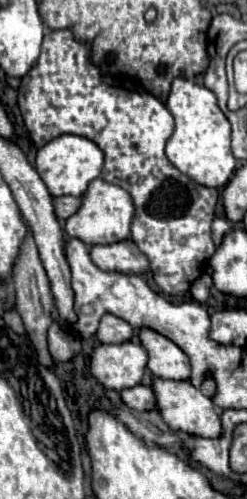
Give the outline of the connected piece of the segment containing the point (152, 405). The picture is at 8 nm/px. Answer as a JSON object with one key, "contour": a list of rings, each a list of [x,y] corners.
{"contour":[[[138,384],[134,388],[128,388],[128,390],[122,390],[122,400],[126,406],[130,406],[132,410],[138,410],[138,412],[144,412],[144,410],[156,410],[156,396],[152,392],[152,388],[144,386],[144,384]]]}

